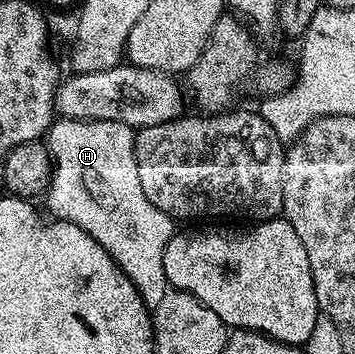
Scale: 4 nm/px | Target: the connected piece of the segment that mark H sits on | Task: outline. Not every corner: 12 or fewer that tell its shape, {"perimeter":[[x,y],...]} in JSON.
{"perimeter":[[53,120],[48,209],[82,227],[144,304],[174,232],[142,191],[136,133]]}

